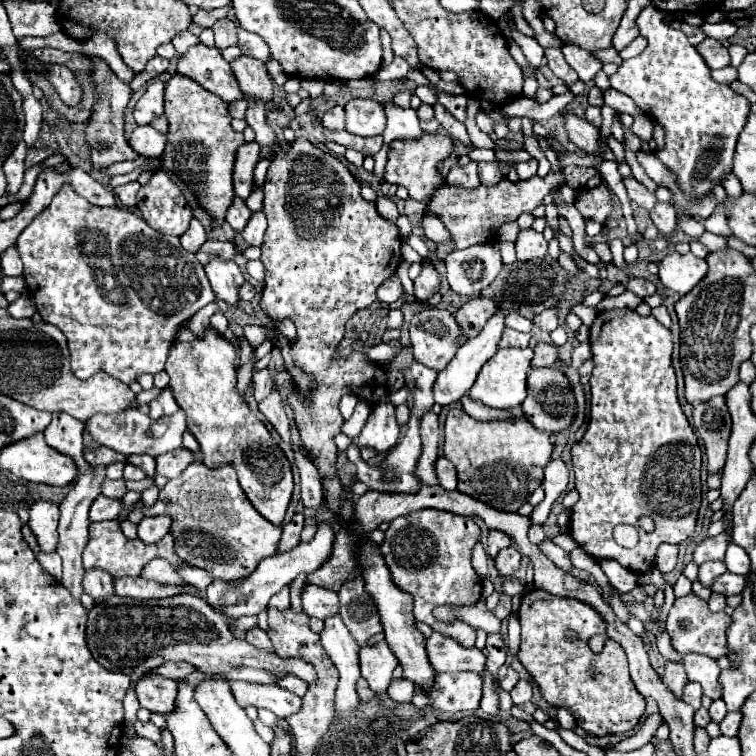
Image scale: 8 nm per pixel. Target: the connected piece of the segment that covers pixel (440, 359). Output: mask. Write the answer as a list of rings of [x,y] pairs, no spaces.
[[[426,308],[410,322],[414,358],[434,370],[442,370],[458,350],[458,324],[448,310]]]

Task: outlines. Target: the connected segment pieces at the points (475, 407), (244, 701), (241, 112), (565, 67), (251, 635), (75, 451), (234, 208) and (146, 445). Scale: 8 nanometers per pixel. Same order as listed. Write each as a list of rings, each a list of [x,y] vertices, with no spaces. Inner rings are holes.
[[[464,396],[460,402],[464,406],[464,412],[474,420],[514,420],[512,410],[494,410],[478,400],[472,400],[470,396]]]
[[[234,680],[230,682],[230,690],[238,702],[238,706],[256,706],[256,708],[266,708],[272,710],[278,718],[288,718],[300,708],[300,696],[280,688],[280,686],[262,686],[254,682],[242,682]]]
[[[234,100],[228,104],[228,110],[230,110],[230,116],[232,118],[244,118],[246,116],[246,110],[248,110],[248,100]]]
[[[548,48],[546,50],[546,60],[548,60],[548,66],[550,70],[556,74],[566,86],[572,86],[578,78],[578,74],[568,65],[568,62],[564,60],[564,54],[560,50],[554,50],[554,48]]]
[[[254,628],[254,630],[248,632],[248,642],[250,642],[252,646],[258,646],[258,648],[264,648],[264,650],[274,652],[274,646],[272,646],[270,638],[268,638],[260,628]]]
[[[54,414],[50,426],[44,430],[44,438],[54,450],[70,456],[76,462],[80,474],[92,474],[94,468],[82,456],[82,432],[84,422],[78,422],[70,414]]]
[[[234,198],[234,202],[230,204],[230,210],[226,212],[226,222],[236,230],[236,232],[242,232],[246,222],[250,218],[250,210],[246,206],[246,202],[242,198]]]
[[[130,408],[120,414],[96,414],[86,422],[86,432],[92,436],[92,440],[98,446],[108,446],[124,456],[152,454],[156,458],[158,454],[176,450],[182,446],[184,430],[186,430],[186,414],[182,410],[178,410],[172,416],[162,416],[158,420],[152,420],[150,416],[142,414],[138,408]]]

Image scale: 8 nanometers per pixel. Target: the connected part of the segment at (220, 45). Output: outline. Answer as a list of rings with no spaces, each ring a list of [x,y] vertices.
[[[228,18],[218,20],[212,26],[212,30],[214,30],[214,40],[216,40],[216,48],[218,50],[224,50],[224,48],[234,46],[238,42],[238,38],[236,38],[236,24],[232,20],[228,20]]]

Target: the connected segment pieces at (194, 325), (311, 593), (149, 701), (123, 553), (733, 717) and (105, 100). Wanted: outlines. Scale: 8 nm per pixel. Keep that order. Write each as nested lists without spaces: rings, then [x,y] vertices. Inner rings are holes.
[[[216,302],[204,306],[204,308],[188,322],[188,324],[190,324],[190,330],[192,330],[196,336],[203,336],[204,330],[208,327],[208,322],[210,322],[210,316],[212,316],[214,312],[218,312],[218,304],[216,304]]]
[[[306,584],[302,590],[302,608],[308,616],[322,620],[338,612],[338,594],[314,584]]]
[[[146,672],[134,684],[138,702],[142,708],[158,714],[168,714],[174,708],[176,698],[176,682],[168,678],[158,678],[158,674]]]
[[[104,520],[104,522],[94,522],[90,524],[90,540],[84,548],[84,568],[102,568],[112,576],[138,576],[140,570],[150,562],[152,558],[166,558],[174,570],[178,570],[184,562],[174,554],[174,534],[166,534],[160,542],[156,544],[144,544],[140,538],[130,540],[122,534],[120,524],[116,520]]]
[[[728,712],[726,718],[720,722],[720,730],[724,736],[736,736],[738,734],[738,728],[740,728],[740,720],[742,720],[742,714],[740,712]]]
[[[94,58],[94,74],[92,78],[96,80],[96,98],[98,98],[98,104],[94,106],[94,114],[90,118],[90,124],[86,128],[86,140],[90,144],[90,160],[92,160],[92,166],[96,170],[104,168],[104,166],[110,166],[114,162],[124,162],[124,160],[136,160],[138,154],[126,144],[126,138],[124,138],[124,108],[132,96],[132,90],[128,84],[120,82],[112,70],[106,66],[106,62],[102,62],[100,58]]]

